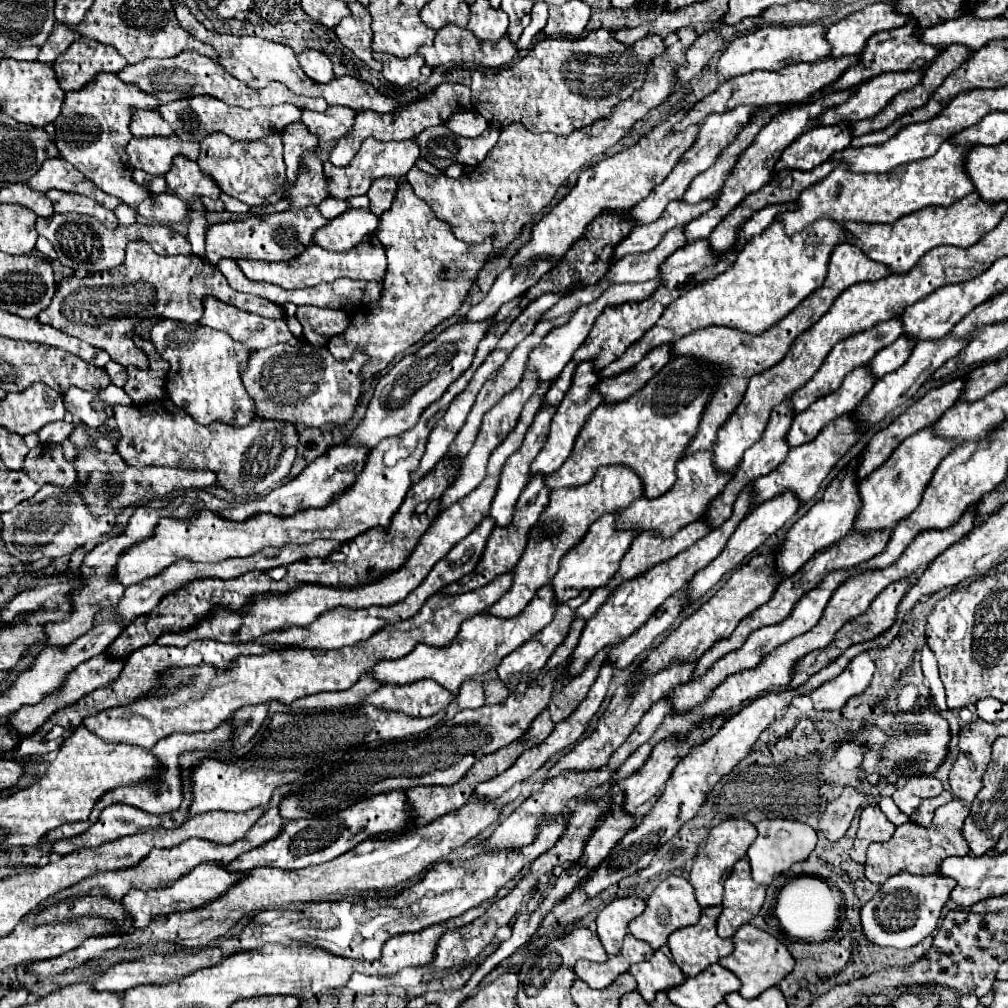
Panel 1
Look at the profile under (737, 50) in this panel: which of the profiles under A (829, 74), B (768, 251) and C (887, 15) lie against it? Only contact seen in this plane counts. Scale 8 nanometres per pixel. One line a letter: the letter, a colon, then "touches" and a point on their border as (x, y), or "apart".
A: touches (778, 69)
B: apart
C: touches (828, 41)

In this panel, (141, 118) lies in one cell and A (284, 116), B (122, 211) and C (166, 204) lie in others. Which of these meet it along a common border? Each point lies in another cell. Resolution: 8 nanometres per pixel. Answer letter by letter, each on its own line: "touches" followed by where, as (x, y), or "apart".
A: touches (166, 121)
B: apart
C: apart

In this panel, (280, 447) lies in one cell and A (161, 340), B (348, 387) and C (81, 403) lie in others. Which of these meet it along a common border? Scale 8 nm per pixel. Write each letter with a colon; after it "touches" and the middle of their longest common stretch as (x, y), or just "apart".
A: touches (206, 424)
B: touches (277, 420)
C: touches (116, 405)

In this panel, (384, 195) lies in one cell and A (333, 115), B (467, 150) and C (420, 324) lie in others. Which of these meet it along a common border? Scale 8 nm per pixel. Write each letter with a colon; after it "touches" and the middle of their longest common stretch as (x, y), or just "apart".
A: apart
B: apart
C: touches (394, 199)

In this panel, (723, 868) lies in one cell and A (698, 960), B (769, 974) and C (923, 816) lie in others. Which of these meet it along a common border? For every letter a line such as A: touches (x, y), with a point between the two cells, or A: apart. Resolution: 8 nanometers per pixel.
A: touches (711, 906)
B: apart
C: apart

